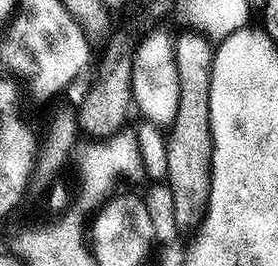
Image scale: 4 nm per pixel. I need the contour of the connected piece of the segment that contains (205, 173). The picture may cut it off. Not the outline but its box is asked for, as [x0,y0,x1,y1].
[165,32,215,232]

